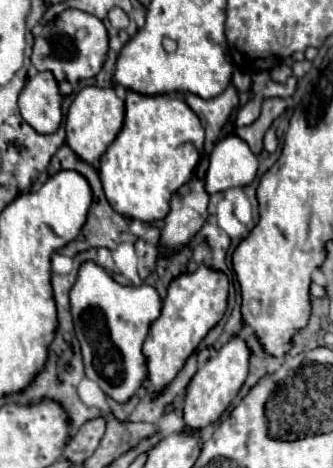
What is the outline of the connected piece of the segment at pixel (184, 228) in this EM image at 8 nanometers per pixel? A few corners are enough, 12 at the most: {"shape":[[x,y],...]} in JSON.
{"shape":[[204,179],[182,185],[164,219],[164,253],[180,249],[208,217]]}

